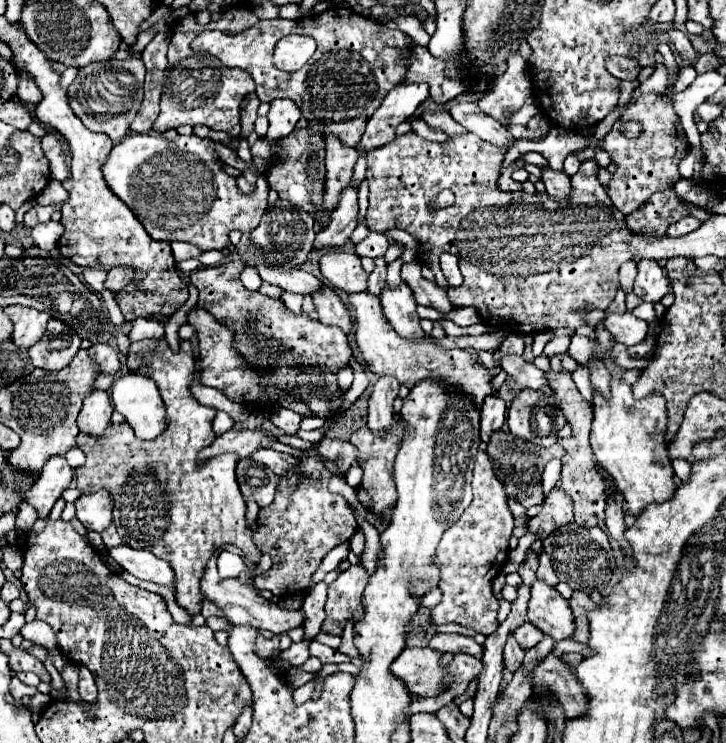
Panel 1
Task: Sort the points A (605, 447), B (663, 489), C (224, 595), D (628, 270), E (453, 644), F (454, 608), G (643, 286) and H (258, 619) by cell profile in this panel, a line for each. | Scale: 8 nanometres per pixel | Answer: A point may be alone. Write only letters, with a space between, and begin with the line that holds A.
A B
C H
D
E
F
G

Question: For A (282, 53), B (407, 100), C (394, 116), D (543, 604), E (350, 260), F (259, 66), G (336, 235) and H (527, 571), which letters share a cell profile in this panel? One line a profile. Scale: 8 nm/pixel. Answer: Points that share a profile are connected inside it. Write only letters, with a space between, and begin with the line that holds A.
A
B C
D
E
F
G
H

